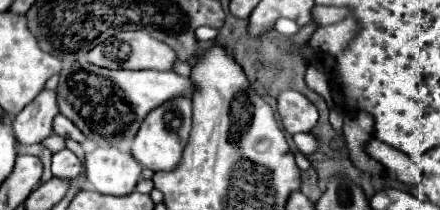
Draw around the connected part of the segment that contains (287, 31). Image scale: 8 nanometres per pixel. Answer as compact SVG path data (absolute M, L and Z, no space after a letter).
M279 18L279 20L275 22L275 30L277 30L279 34L283 34L283 36L291 36L291 34L295 34L295 32L299 30L299 26L297 26L293 20Z

